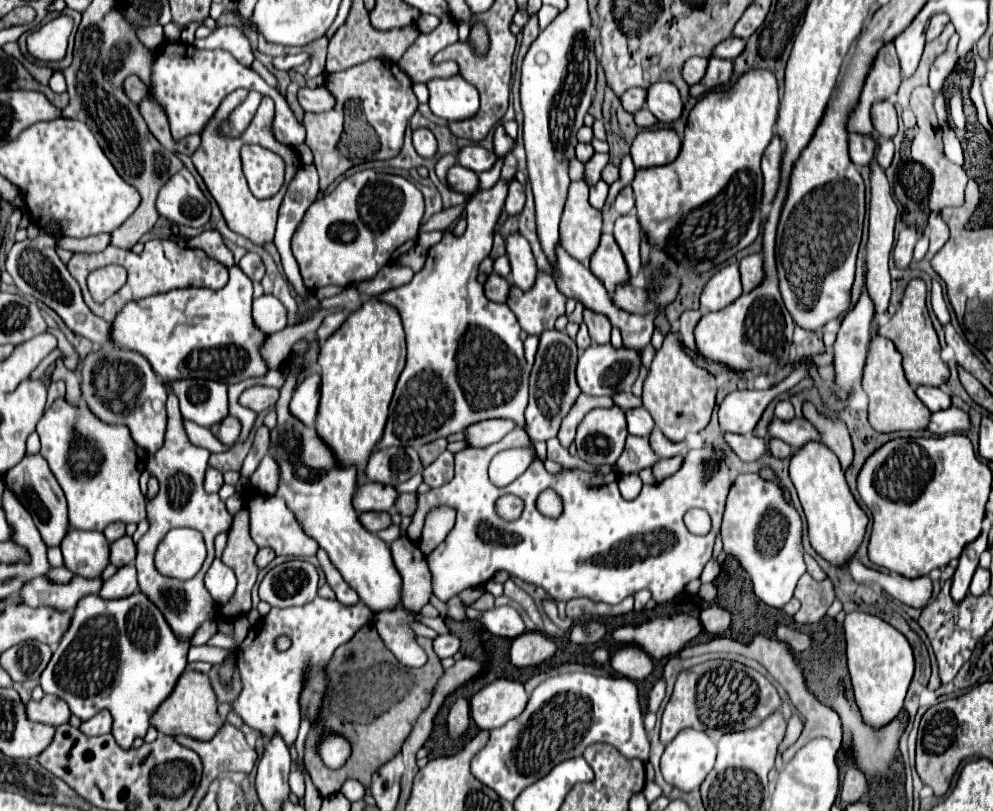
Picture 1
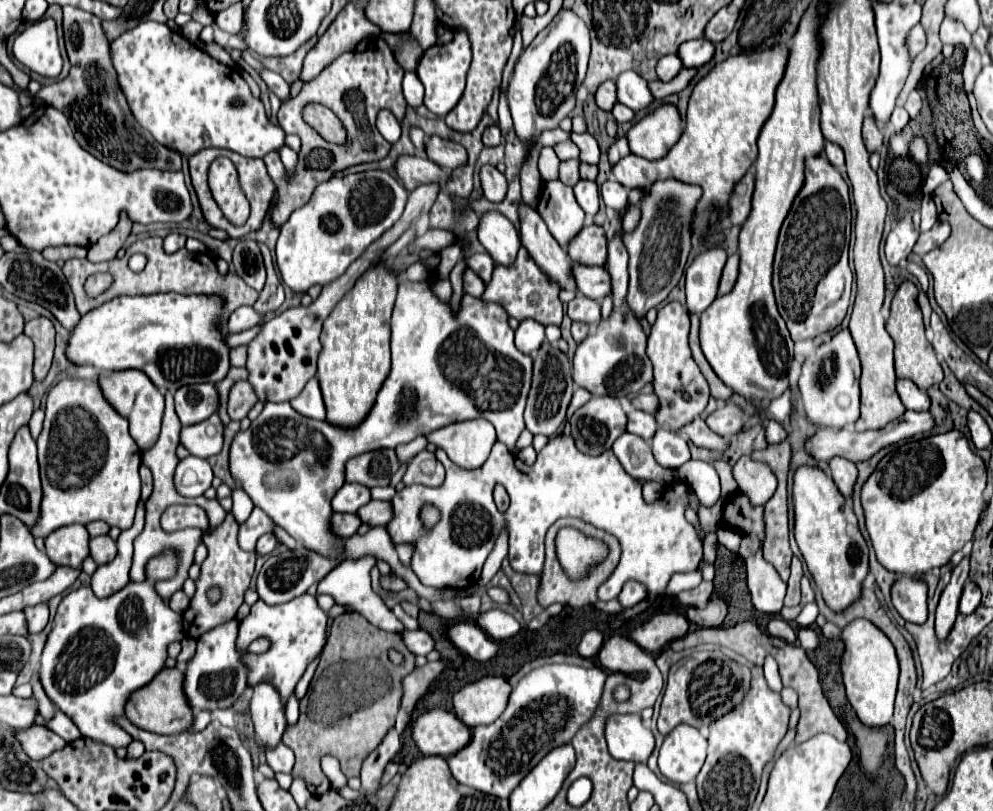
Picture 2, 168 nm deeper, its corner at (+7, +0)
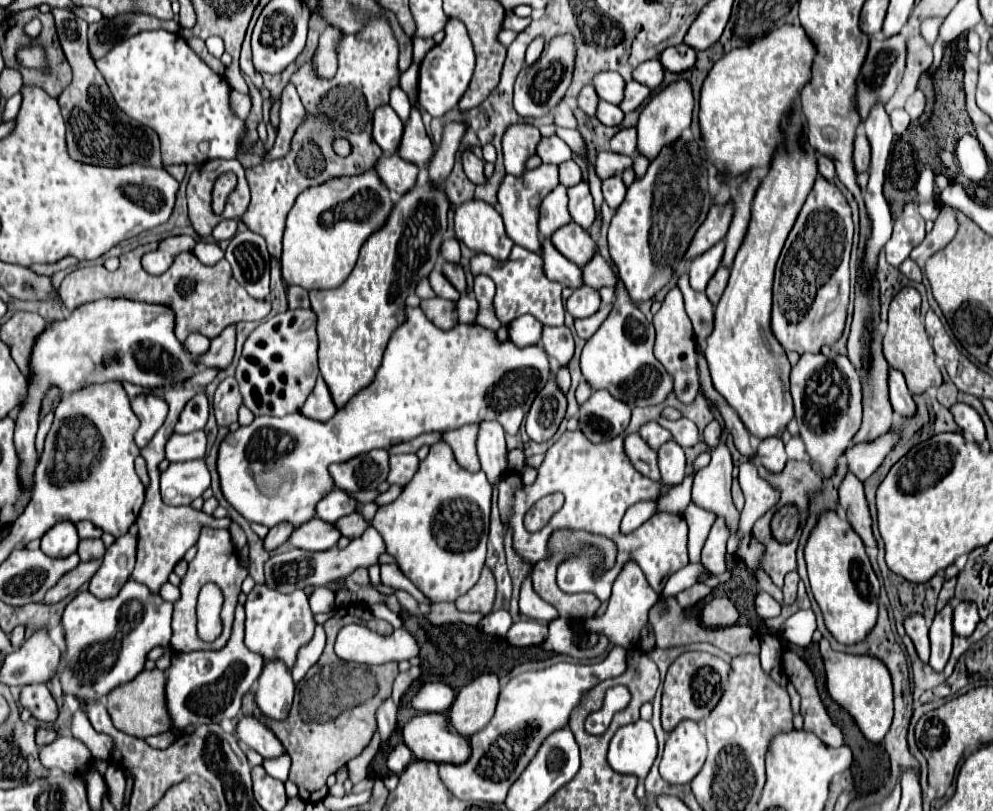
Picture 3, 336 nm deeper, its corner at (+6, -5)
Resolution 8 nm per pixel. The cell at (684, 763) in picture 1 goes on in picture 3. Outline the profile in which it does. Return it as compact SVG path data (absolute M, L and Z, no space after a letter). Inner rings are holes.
M682 721L666 739L660 759L660 775L668 783L686 785L706 761L706 739L698 723Z

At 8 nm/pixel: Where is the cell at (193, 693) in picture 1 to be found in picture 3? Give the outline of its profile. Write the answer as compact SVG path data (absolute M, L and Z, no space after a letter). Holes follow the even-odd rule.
M160 669L142 671L134 681L116 687L108 695L108 713L112 717L112 723L132 735L146 739L150 735L160 735L172 729L172 717L168 717L168 705L164 701L164 685L166 685L166 673Z

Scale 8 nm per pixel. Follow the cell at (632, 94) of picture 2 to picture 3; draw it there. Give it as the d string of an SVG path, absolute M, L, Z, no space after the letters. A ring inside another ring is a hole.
M604 71L598 73L594 77L594 87L600 99L612 103L612 105L620 105L624 99L624 89L626 89L626 81L620 77L620 73L612 73L612 71Z

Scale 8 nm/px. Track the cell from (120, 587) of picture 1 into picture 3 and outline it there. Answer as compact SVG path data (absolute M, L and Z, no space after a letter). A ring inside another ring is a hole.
M126 533L106 549L100 571L96 571L96 575L90 579L92 595L96 595L98 599L114 597L122 589L122 585L130 579L134 561L136 561L136 537Z

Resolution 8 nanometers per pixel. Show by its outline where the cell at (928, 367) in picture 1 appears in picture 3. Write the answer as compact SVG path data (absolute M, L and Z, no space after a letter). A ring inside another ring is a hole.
M904 287L892 299L890 311L888 311L888 329L886 329L882 347L884 347L886 361L890 363L892 369L898 369L904 373L906 385L914 395L924 393L930 387L942 385L942 373L938 365L934 363L934 349L928 341L928 335L920 319L920 293L914 287Z

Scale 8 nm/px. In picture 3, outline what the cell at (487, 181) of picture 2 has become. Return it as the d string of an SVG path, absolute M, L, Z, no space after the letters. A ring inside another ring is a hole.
M464 151L462 161L464 161L464 173L474 185L484 185L488 181L484 175L484 161L478 159L472 151Z

